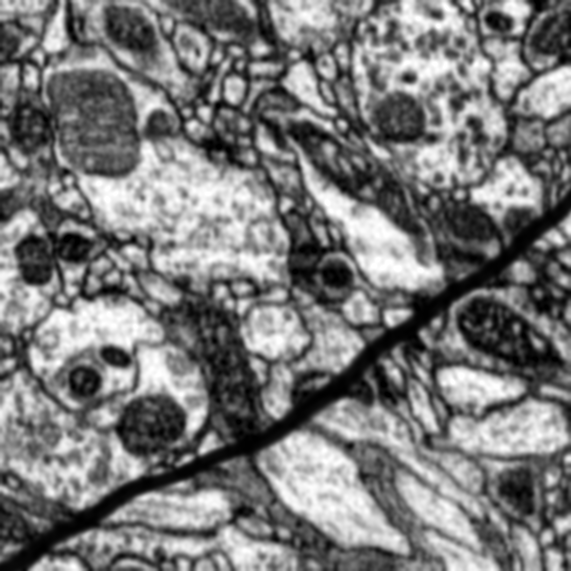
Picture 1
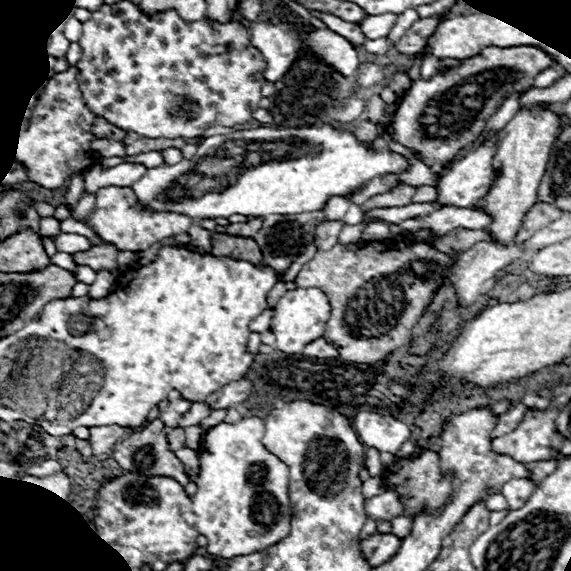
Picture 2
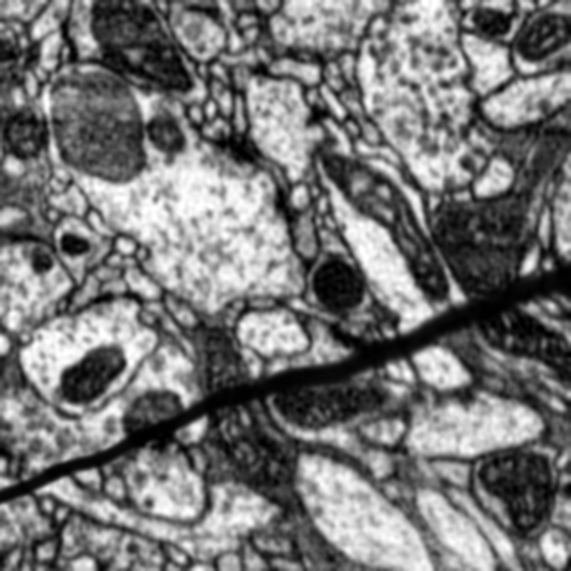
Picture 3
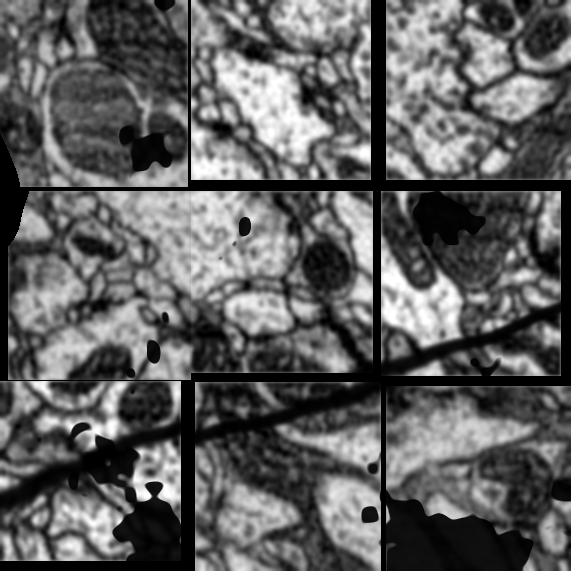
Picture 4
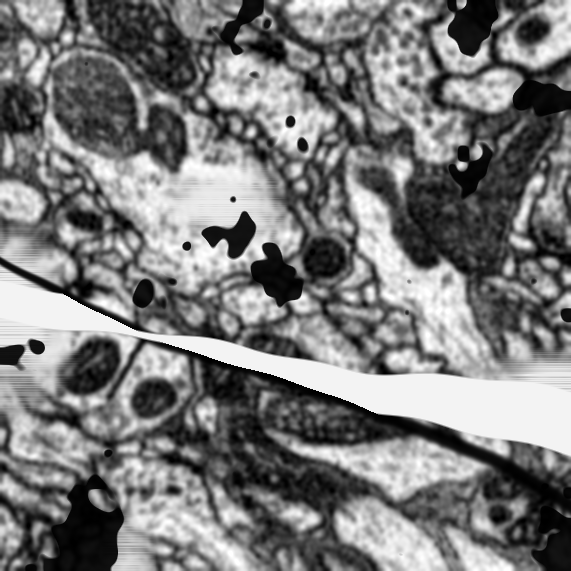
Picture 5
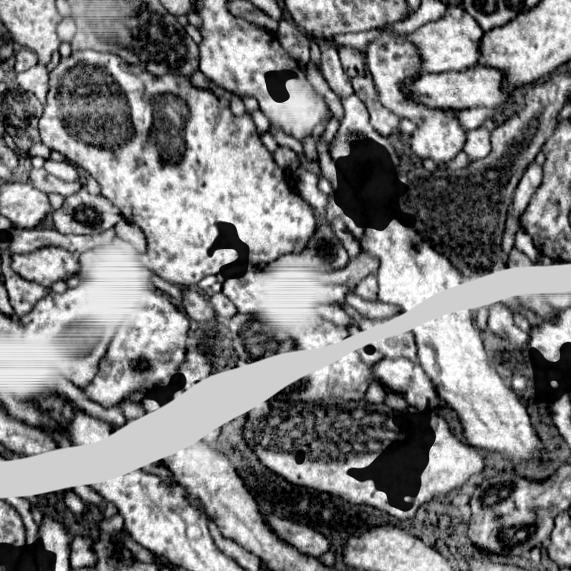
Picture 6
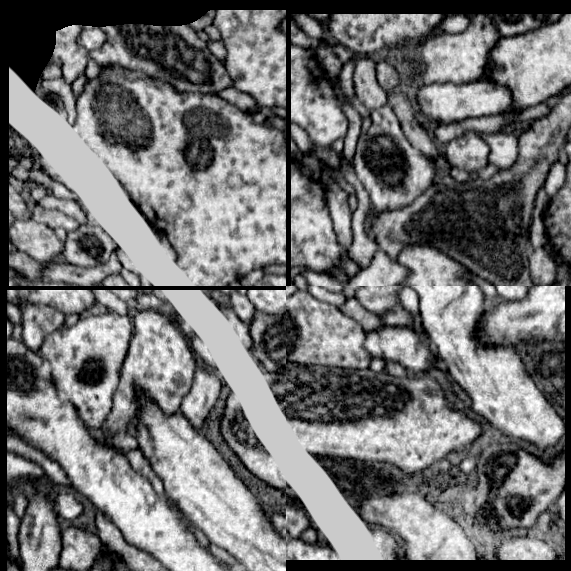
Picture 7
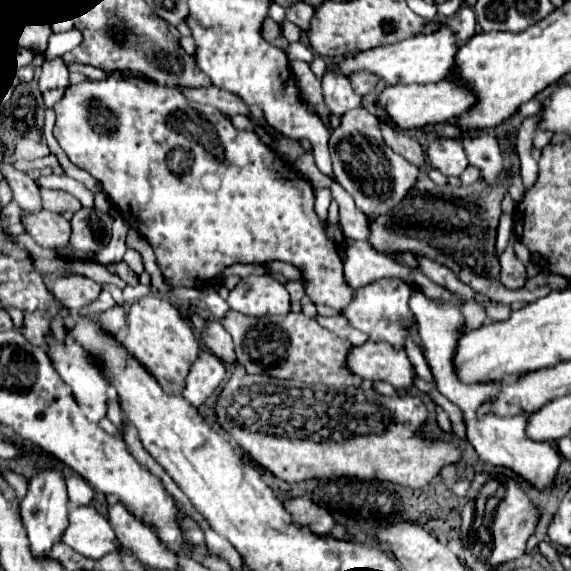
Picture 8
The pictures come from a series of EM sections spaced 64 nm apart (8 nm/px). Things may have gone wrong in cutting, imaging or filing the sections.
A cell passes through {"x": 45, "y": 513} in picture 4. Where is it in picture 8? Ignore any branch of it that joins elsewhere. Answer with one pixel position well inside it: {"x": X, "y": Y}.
{"x": 90, "y": 533}

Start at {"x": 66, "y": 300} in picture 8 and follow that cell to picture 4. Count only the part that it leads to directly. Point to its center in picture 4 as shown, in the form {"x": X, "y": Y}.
{"x": 51, "y": 288}

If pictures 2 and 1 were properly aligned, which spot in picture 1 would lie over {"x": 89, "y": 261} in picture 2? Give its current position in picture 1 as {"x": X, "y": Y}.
{"x": 221, "y": 106}

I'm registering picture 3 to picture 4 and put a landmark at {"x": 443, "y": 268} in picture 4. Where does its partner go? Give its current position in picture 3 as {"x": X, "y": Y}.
{"x": 459, "y": 287}

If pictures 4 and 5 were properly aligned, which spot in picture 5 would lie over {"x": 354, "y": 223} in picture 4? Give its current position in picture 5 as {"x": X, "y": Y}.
{"x": 355, "y": 216}

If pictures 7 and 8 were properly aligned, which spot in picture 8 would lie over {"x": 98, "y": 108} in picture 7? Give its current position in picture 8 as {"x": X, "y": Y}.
{"x": 75, "y": 109}

